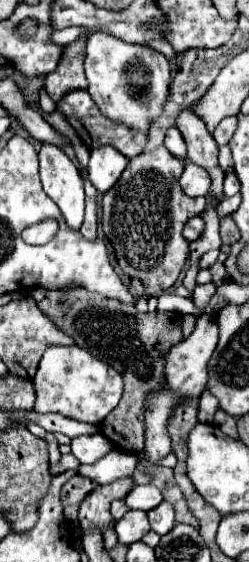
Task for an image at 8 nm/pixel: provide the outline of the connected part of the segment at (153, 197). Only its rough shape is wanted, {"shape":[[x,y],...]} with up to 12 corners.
{"shape":[[133,157],[103,195],[121,271],[155,297],[189,255],[205,209],[179,187],[185,159]]}

